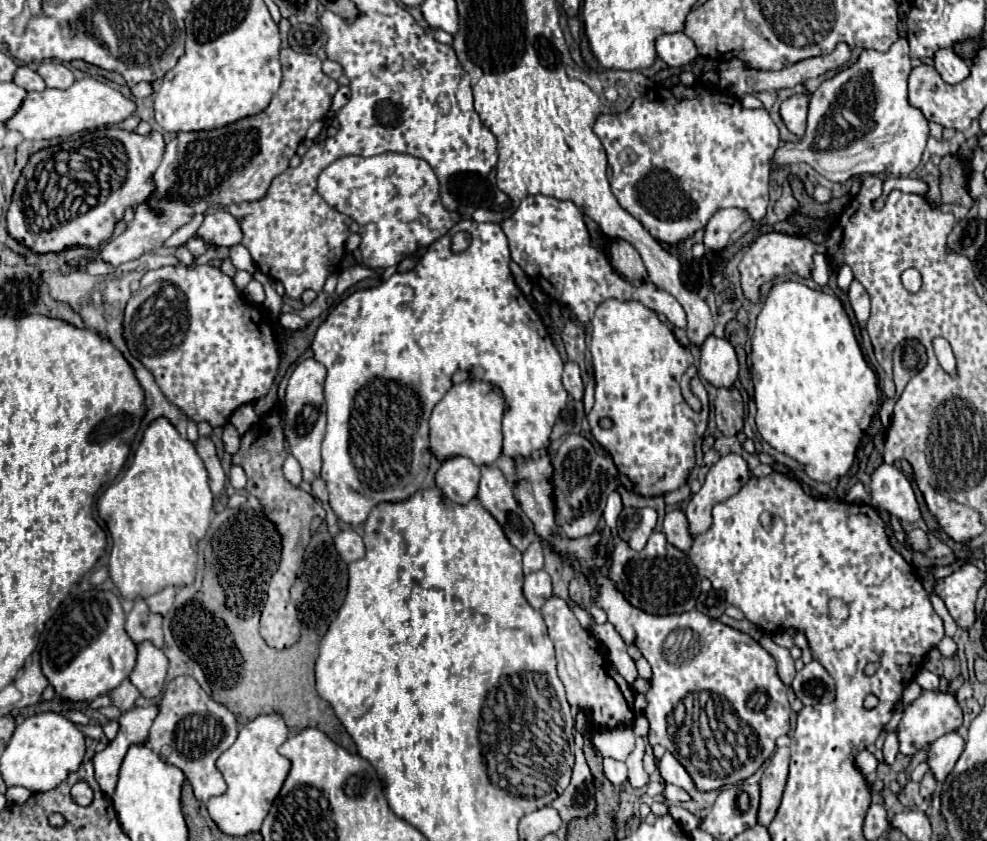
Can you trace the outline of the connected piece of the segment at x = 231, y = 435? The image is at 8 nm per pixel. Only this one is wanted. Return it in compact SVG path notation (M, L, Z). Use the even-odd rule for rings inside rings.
M228 423L228 425L224 427L222 441L224 441L224 449L226 449L228 453L236 453L236 451L240 449L240 435L238 435L238 431L236 431L234 425Z

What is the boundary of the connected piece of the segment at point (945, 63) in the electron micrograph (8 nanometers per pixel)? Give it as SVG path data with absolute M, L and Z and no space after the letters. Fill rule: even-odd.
M940 49L934 57L934 67L940 73L940 77L950 85L964 81L970 73L970 67L966 65L966 61L962 61L952 49Z

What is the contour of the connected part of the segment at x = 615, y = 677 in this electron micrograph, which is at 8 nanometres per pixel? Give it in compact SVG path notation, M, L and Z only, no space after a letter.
M552 595L542 605L540 613L548 627L548 637L556 647L558 675L566 687L568 703L586 713L590 725L596 729L632 727L636 717L632 687L624 681L624 677L620 677L616 667L606 659L606 653L600 649L600 643L576 621L576 615L568 607L568 603L562 597Z

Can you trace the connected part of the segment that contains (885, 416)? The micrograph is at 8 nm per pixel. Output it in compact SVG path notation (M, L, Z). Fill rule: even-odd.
M896 397L894 399L885 399L880 406L879 418L886 427L890 425L890 417L892 417L895 403Z

